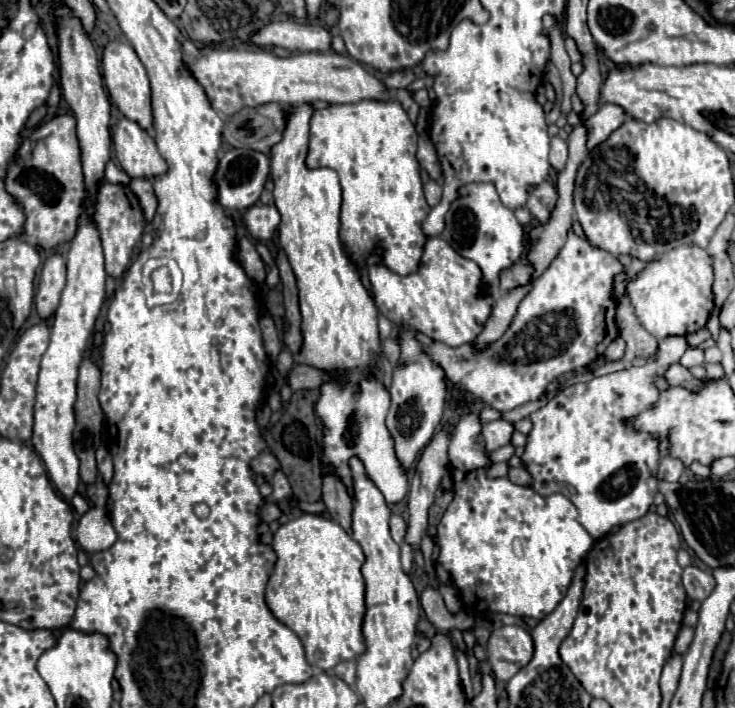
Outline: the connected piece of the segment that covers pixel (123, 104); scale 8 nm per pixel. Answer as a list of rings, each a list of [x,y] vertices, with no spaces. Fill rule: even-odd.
[[[109,42],[103,50],[103,78],[107,84],[107,90],[111,94],[111,100],[117,104],[121,114],[133,122],[137,122],[143,130],[149,130],[153,126],[153,110],[151,110],[151,90],[149,90],[149,80],[147,72],[135,54],[135,50],[127,42]]]

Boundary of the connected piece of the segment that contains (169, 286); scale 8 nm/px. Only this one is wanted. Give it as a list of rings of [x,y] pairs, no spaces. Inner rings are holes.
[[[159,266],[151,272],[151,286],[155,294],[171,294],[173,292],[173,278],[169,266]]]

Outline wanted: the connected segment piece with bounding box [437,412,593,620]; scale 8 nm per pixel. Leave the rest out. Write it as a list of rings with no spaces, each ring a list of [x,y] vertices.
[[[477,412],[461,414],[455,418],[449,444],[449,462],[455,498],[447,506],[437,526],[439,562],[451,574],[451,580],[457,586],[465,608],[469,608],[473,614],[503,612],[517,618],[545,618],[565,598],[575,570],[581,566],[593,544],[593,538],[577,520],[577,508],[563,494],[551,494],[545,498],[533,492],[529,486],[517,486],[501,478],[489,480],[485,470],[491,460],[483,450],[481,422]]]

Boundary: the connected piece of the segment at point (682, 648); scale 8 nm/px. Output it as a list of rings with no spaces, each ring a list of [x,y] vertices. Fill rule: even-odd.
[[[683,626],[681,630],[679,630],[679,634],[677,634],[677,640],[675,640],[675,652],[677,654],[685,654],[687,652],[687,648],[689,648],[689,644],[691,644],[691,636],[693,636],[693,628],[691,626]]]

